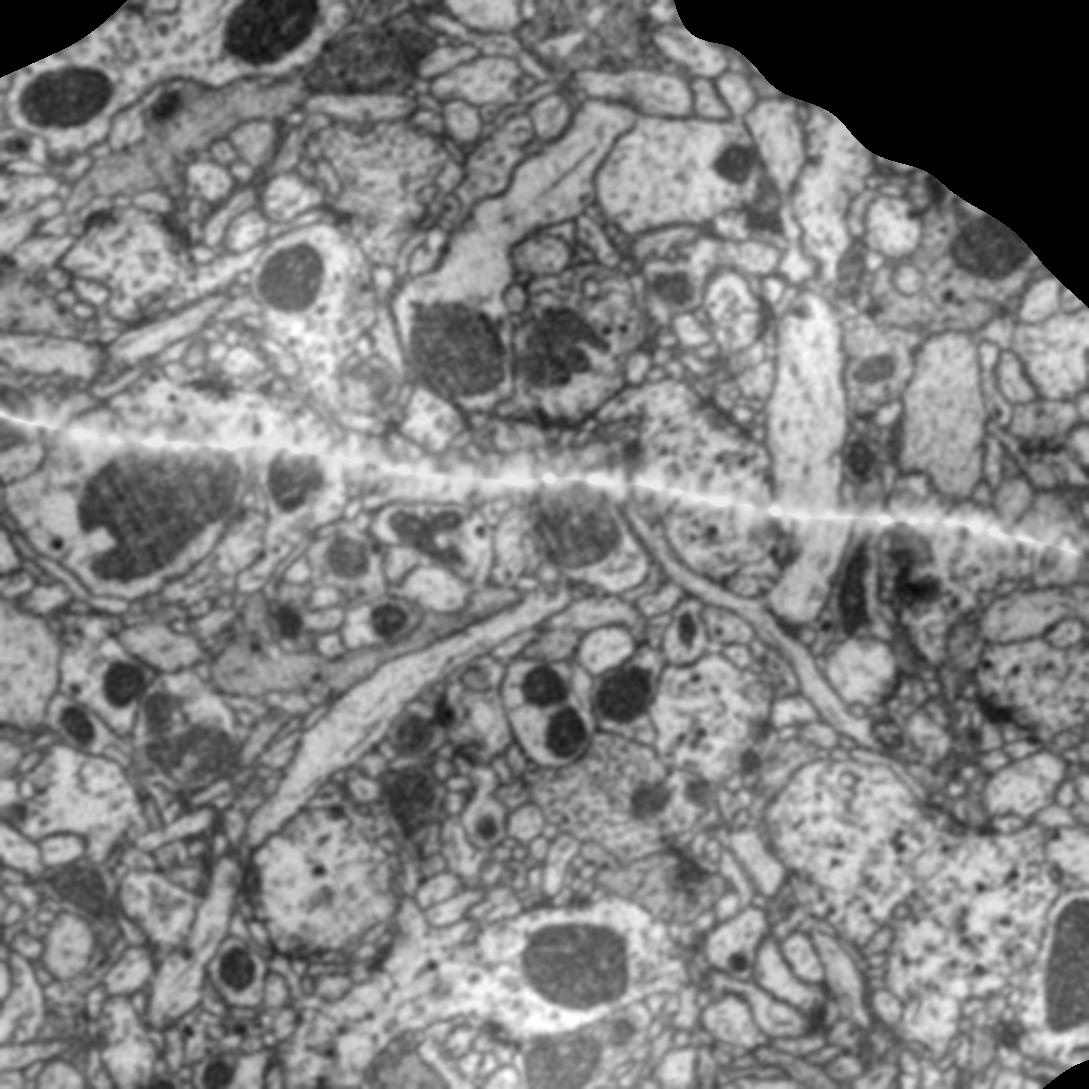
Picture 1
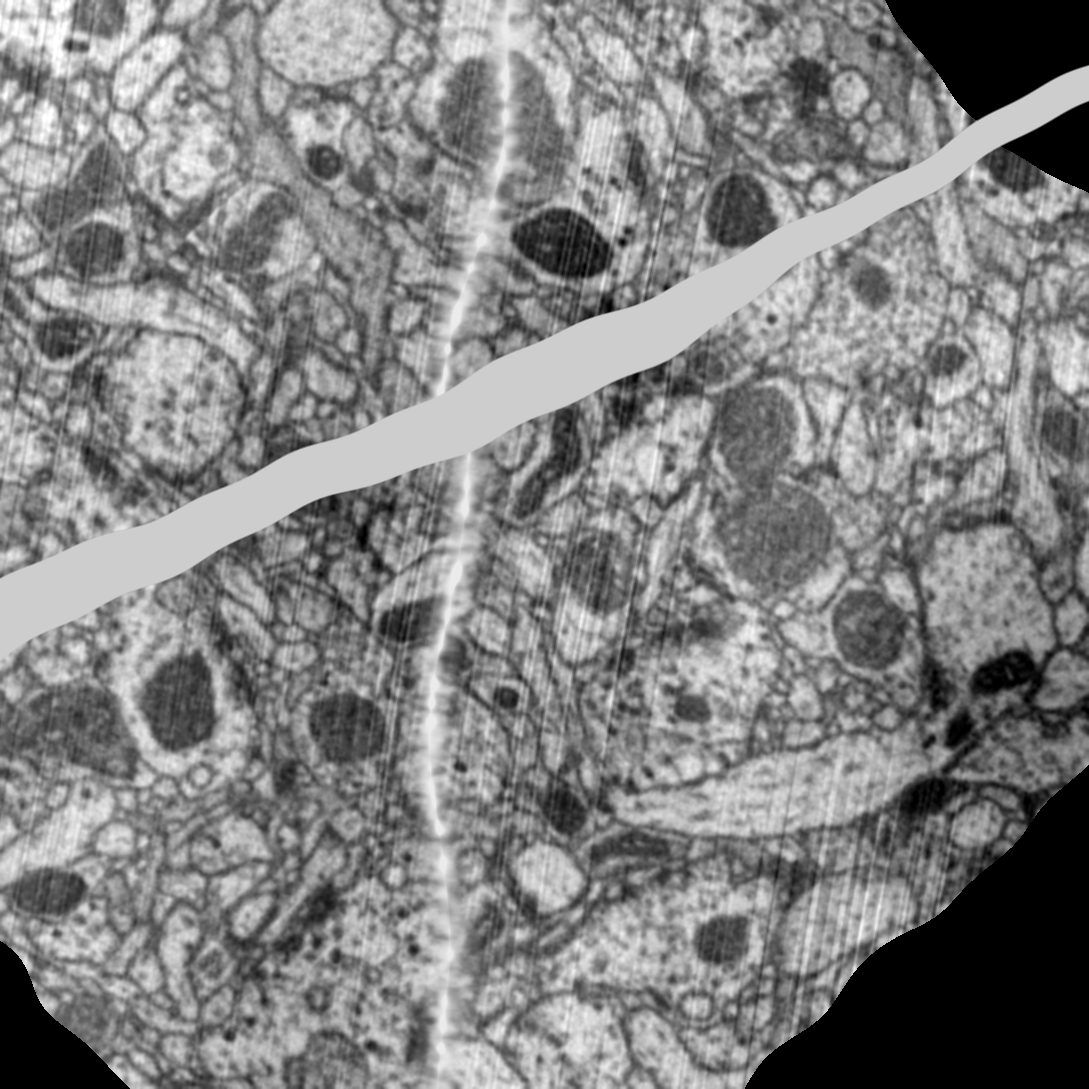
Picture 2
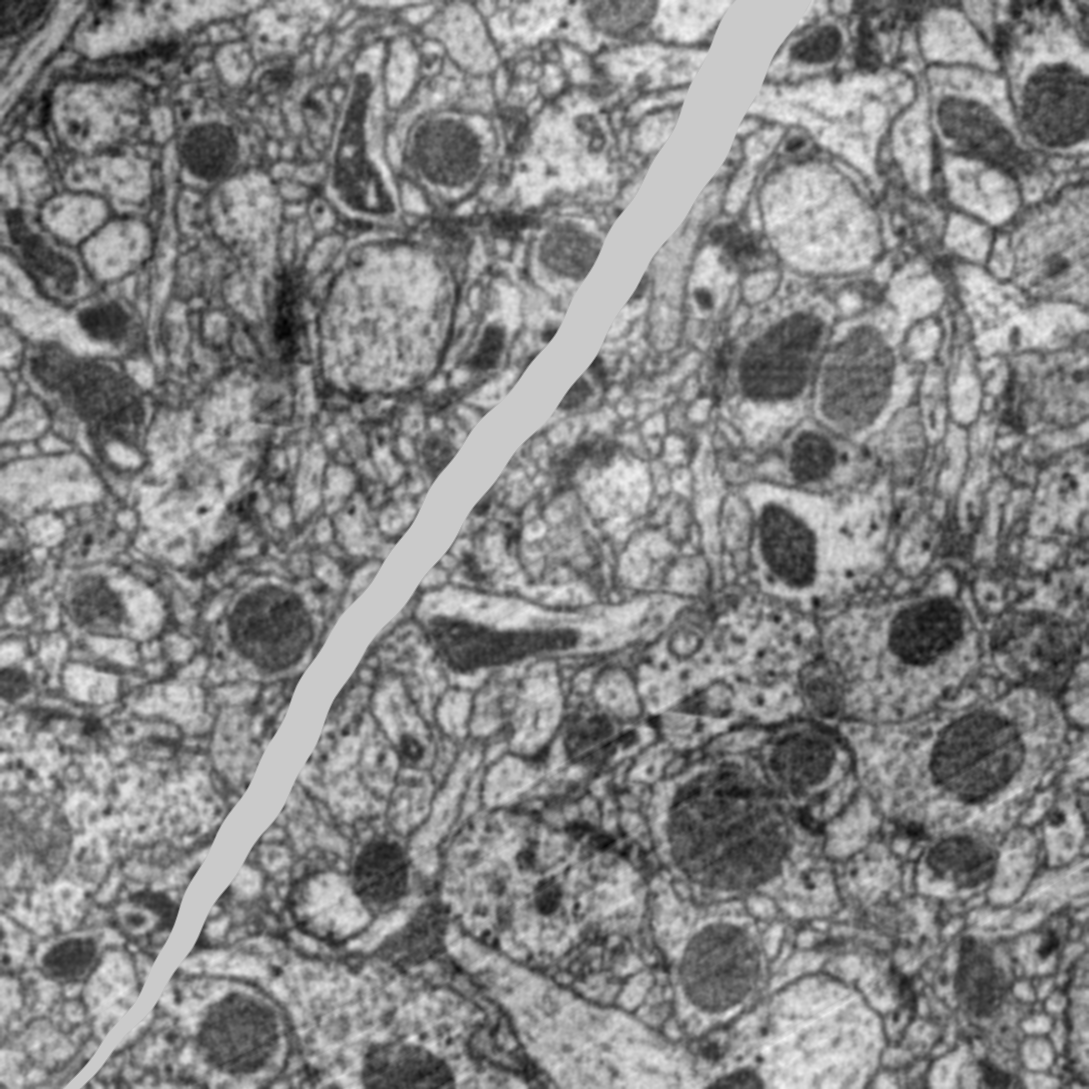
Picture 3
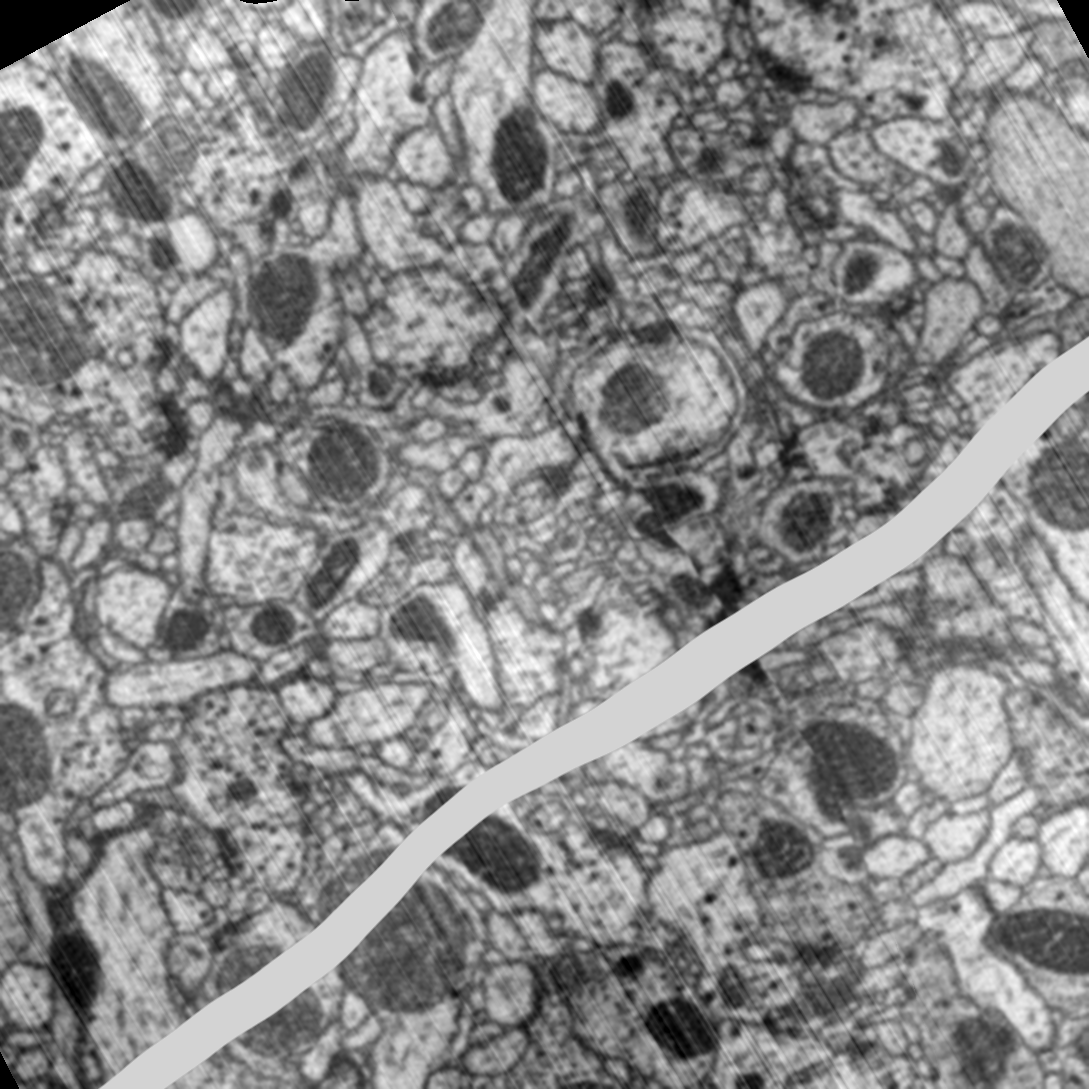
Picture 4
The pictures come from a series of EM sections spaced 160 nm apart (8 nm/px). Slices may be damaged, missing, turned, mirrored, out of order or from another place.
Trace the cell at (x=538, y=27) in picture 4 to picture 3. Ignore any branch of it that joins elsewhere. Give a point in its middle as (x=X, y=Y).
(x=71, y=217)

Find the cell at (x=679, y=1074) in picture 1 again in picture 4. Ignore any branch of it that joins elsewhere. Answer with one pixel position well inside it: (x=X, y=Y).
(x=313, y=214)

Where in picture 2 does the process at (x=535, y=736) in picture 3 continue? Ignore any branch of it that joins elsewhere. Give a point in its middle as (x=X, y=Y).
(x=530, y=562)

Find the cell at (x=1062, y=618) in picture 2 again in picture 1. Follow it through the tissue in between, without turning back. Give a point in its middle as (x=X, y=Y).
(x=735, y=89)

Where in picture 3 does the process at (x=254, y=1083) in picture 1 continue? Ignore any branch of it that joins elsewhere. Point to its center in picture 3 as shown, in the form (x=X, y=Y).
(x=234, y=59)

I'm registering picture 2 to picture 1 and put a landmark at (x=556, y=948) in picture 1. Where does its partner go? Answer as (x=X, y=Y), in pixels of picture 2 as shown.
(x=191, y=688)

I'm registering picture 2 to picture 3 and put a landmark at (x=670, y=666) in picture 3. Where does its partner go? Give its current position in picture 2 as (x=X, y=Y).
(x=605, y=469)

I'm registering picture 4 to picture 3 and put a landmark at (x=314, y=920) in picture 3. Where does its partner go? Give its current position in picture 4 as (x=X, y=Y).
(x=107, y=597)

